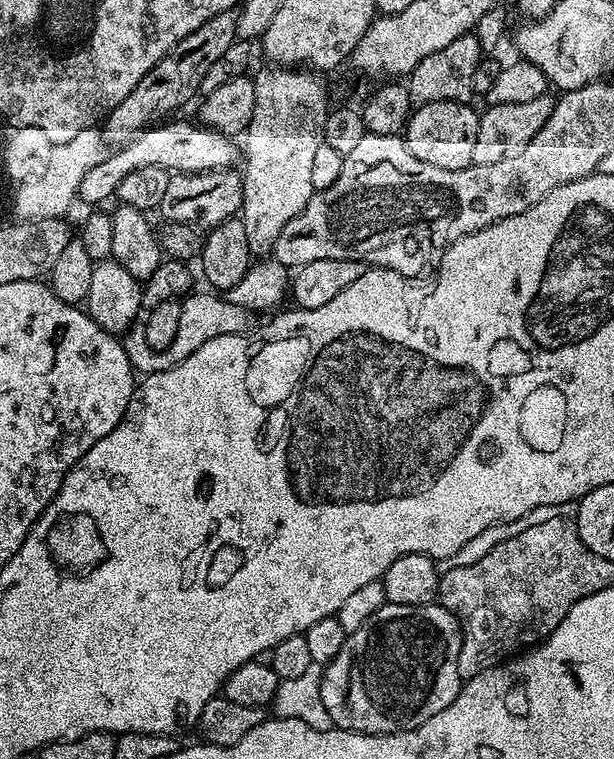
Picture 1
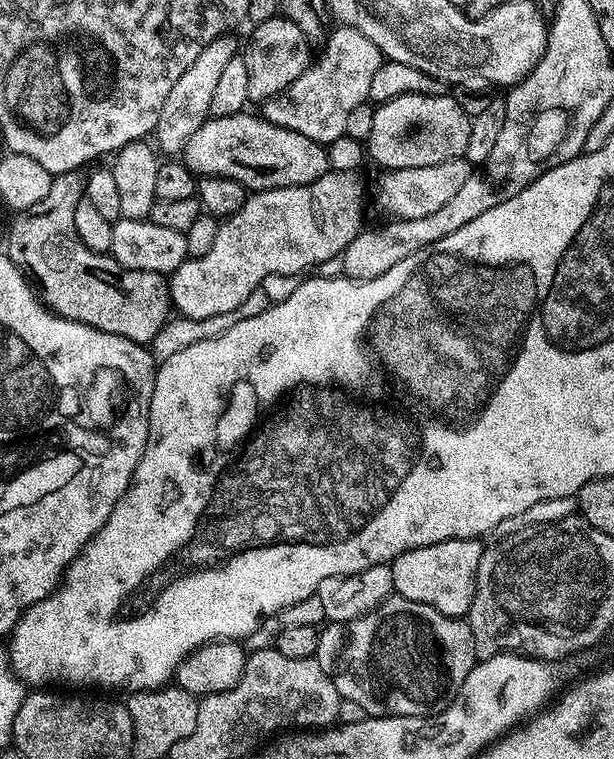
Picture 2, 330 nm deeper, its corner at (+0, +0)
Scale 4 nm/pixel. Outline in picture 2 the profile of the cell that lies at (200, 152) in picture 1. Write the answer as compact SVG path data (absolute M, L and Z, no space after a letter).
M243 112L210 118L187 142L183 163L197 176L230 177L252 192L312 184L331 171L325 145L256 116Z

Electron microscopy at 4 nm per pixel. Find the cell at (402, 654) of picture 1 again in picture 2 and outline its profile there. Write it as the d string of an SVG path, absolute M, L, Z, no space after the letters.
M395 594L362 618L354 618L345 624L329 623L320 633L314 659L336 683L341 697L347 703L349 700L357 704L364 711L361 713L369 717L435 716L456 697L456 691L478 662L467 619L447 616L434 610L434 606Z

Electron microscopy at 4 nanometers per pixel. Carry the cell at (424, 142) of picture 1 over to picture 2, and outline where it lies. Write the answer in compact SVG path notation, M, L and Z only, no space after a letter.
M406 94L402 98L394 98L390 102L379 105L374 114L374 127L370 129L370 134L366 141L366 152L376 164L381 164L381 169L391 170L393 168L413 168L414 166L438 166L438 162L450 162L458 160L464 156L466 150L466 142L470 142L470 126L472 125L472 117L466 114L466 110L462 110L462 106L456 101L455 95L445 94L443 96L427 96L426 94Z

